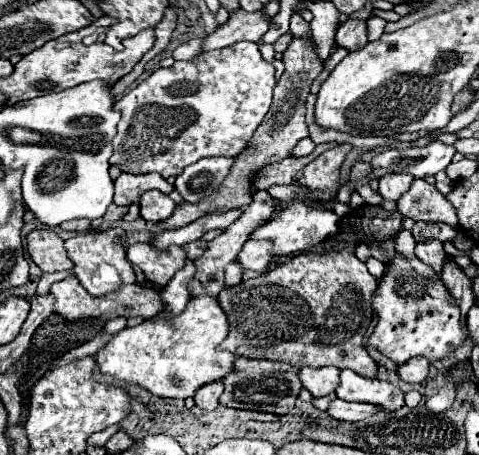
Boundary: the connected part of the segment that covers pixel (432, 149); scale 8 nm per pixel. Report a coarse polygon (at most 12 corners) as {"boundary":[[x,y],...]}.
{"boundary":[[453,145],[389,149],[373,163],[425,179],[443,171]]}

